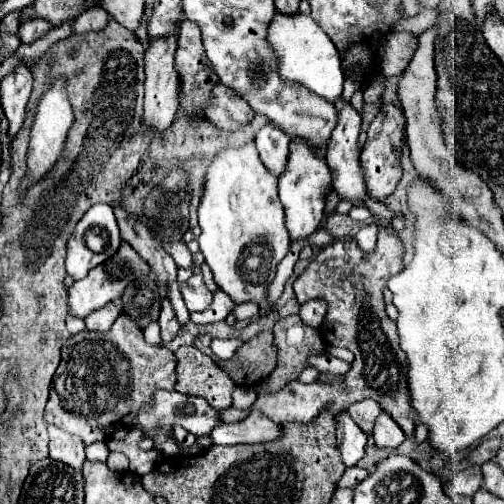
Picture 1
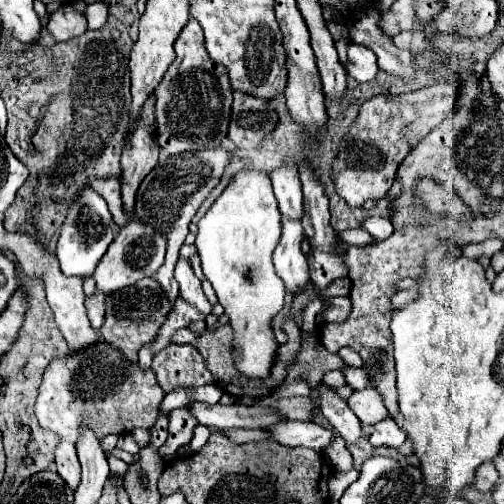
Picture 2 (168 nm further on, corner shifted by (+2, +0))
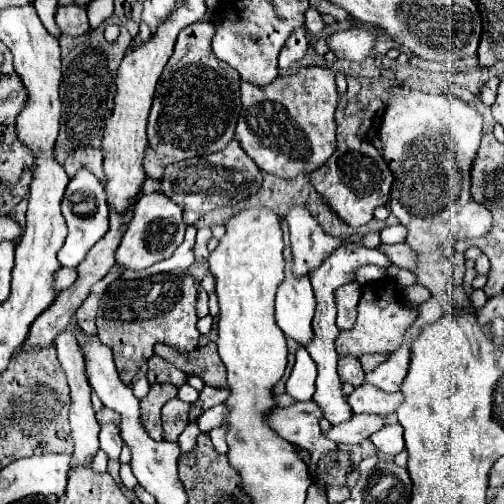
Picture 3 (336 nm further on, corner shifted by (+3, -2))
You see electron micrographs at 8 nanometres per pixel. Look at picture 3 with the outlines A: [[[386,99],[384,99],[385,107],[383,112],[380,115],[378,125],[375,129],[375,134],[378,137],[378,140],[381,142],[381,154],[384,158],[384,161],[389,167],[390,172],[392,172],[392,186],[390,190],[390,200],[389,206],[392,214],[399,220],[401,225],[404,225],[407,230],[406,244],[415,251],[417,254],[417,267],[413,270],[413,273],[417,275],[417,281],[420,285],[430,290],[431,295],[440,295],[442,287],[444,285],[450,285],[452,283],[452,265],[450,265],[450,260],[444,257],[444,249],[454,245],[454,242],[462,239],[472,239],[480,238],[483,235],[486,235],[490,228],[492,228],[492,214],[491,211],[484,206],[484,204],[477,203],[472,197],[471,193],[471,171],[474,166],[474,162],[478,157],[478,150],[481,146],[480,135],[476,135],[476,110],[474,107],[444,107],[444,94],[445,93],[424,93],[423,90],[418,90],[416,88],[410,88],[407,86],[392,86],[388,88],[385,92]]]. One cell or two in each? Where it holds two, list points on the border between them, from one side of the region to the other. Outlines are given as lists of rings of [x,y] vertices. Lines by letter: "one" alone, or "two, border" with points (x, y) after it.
A: one

